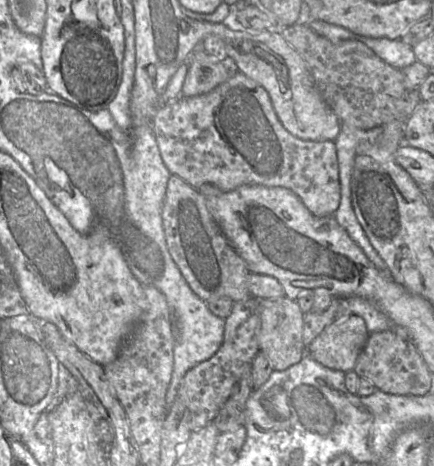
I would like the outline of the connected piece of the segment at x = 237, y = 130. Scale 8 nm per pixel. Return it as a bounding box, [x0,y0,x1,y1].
[151,70,341,217]

